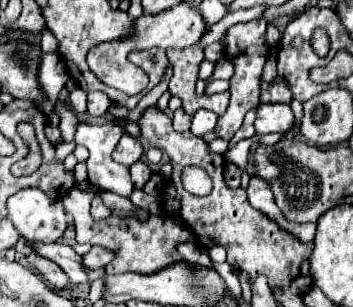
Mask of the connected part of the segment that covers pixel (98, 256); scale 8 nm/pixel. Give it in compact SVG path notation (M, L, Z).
M93 247L87 255L83 255L83 267L87 269L99 269L107 267L115 259L115 253L105 247Z

